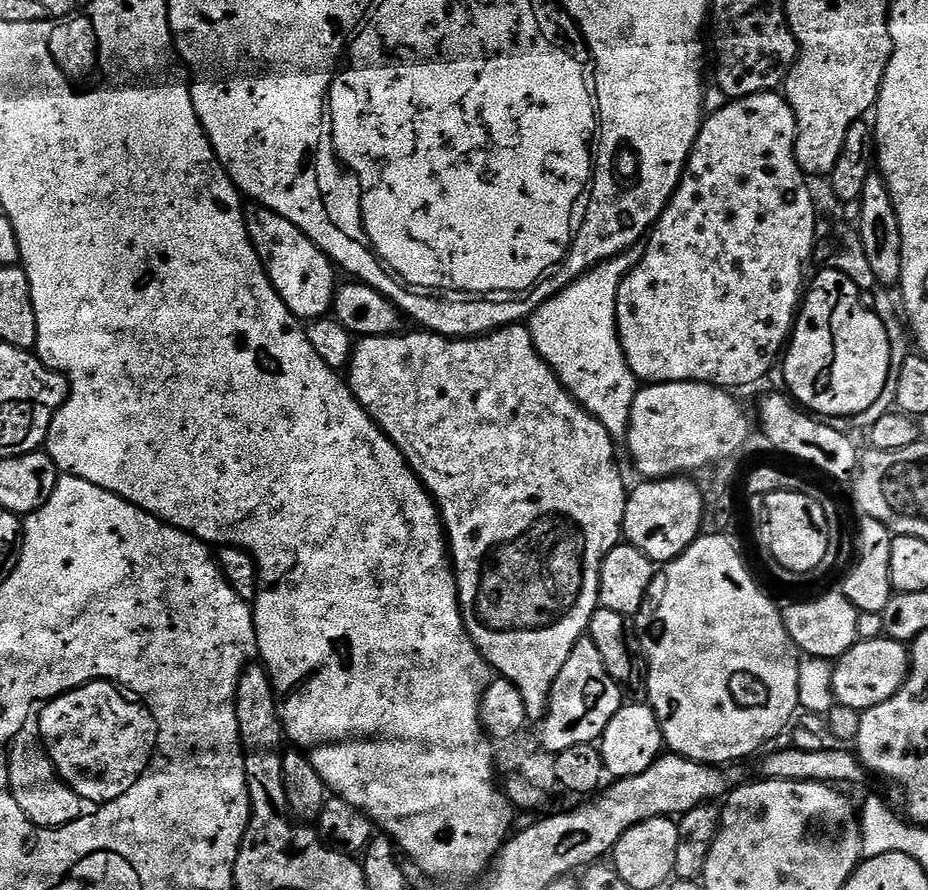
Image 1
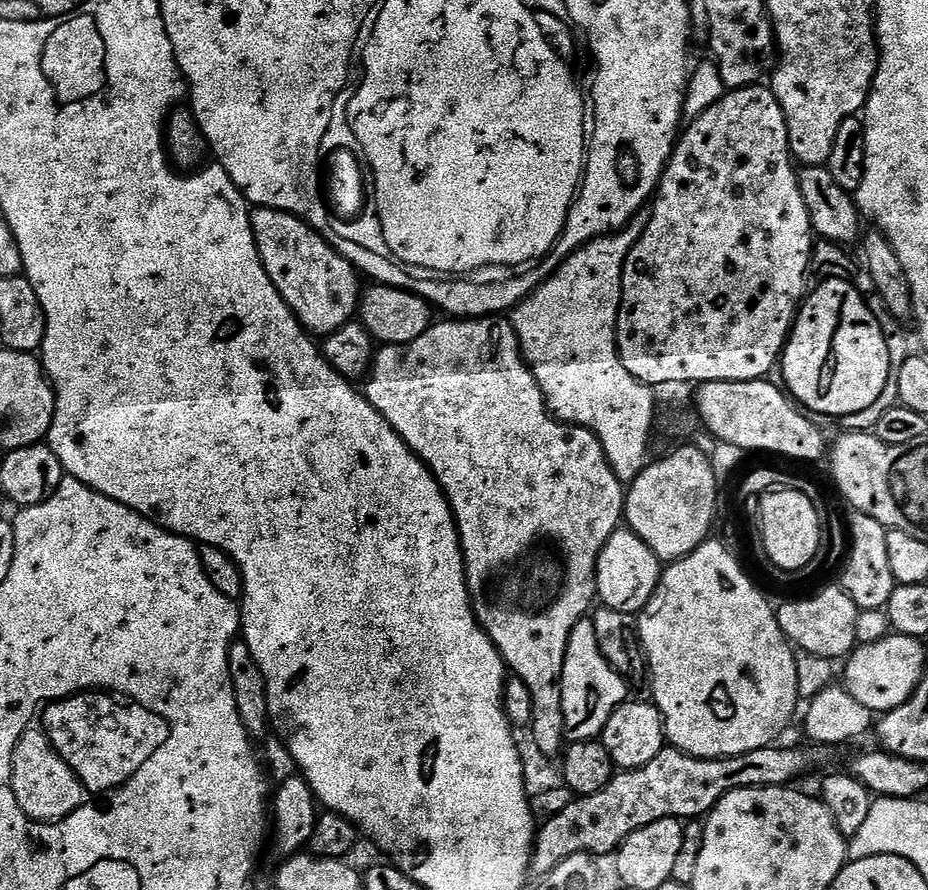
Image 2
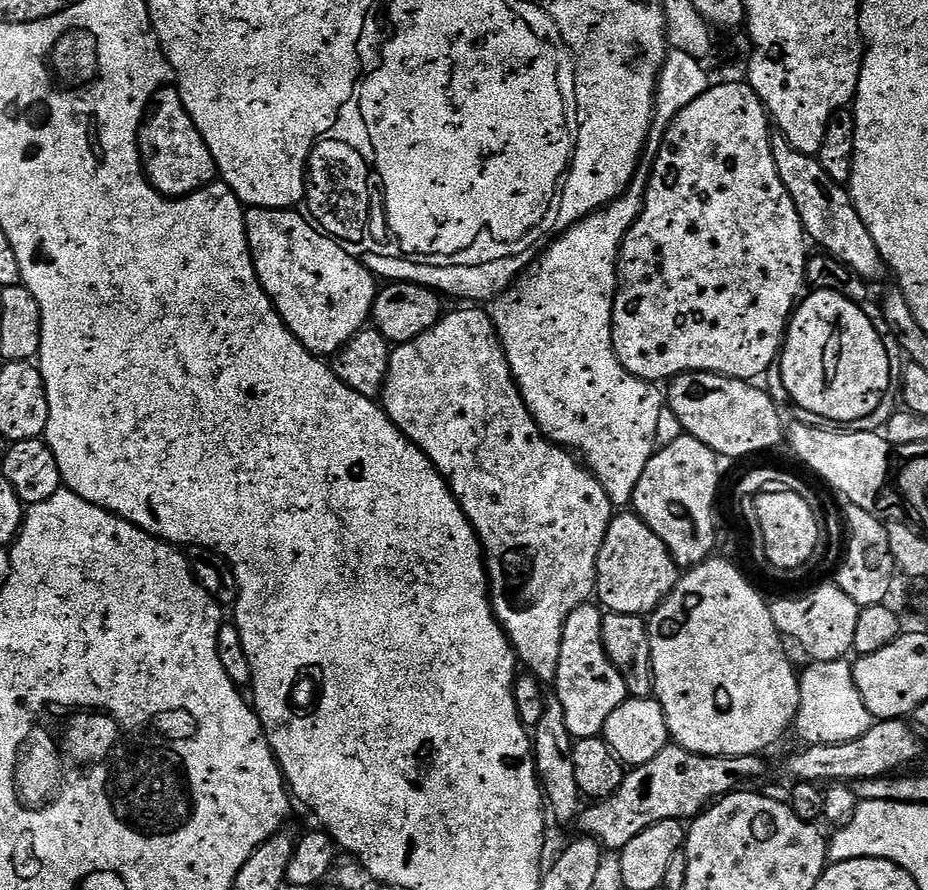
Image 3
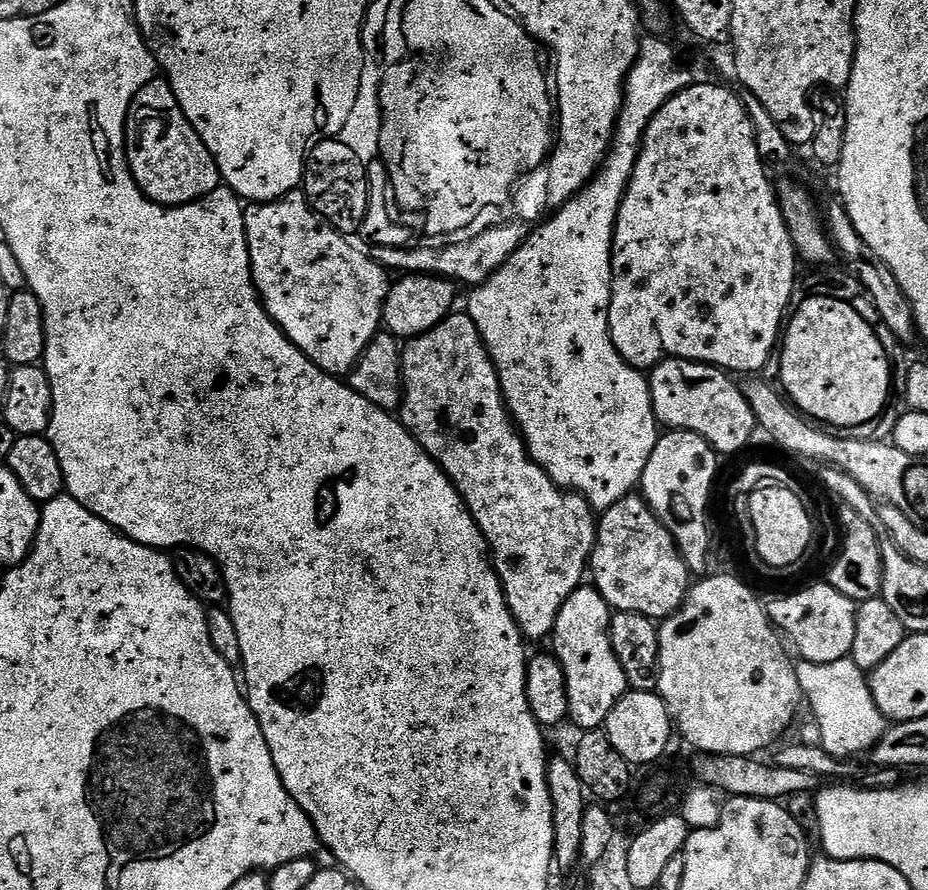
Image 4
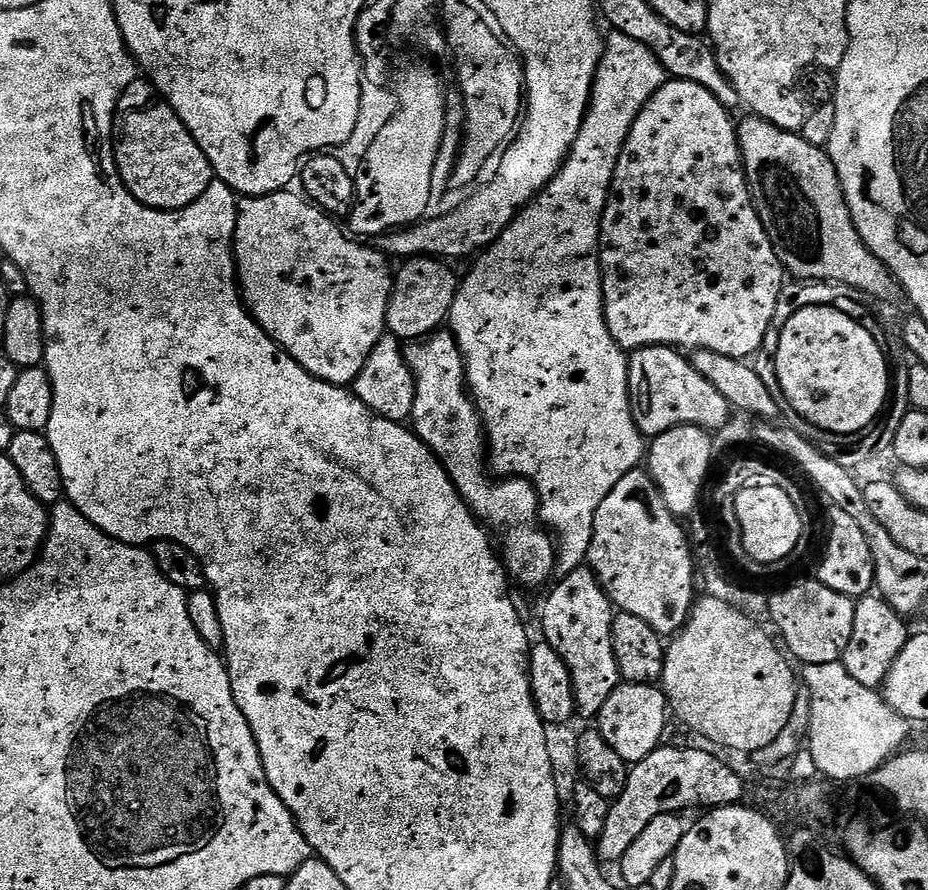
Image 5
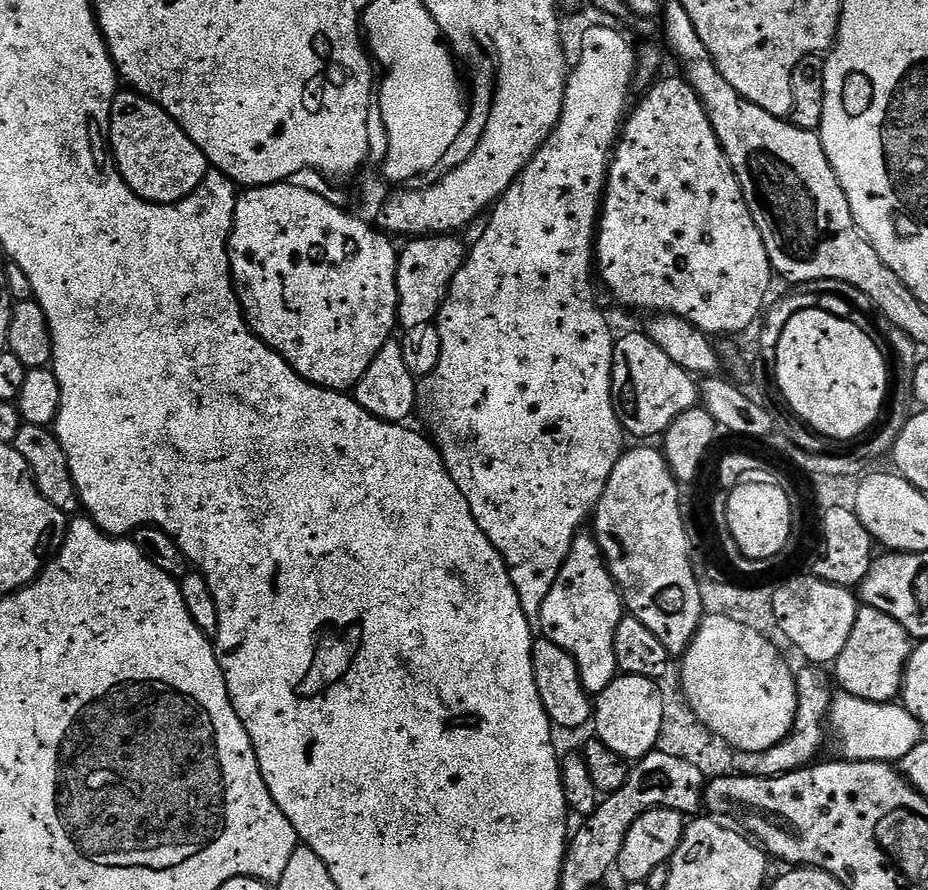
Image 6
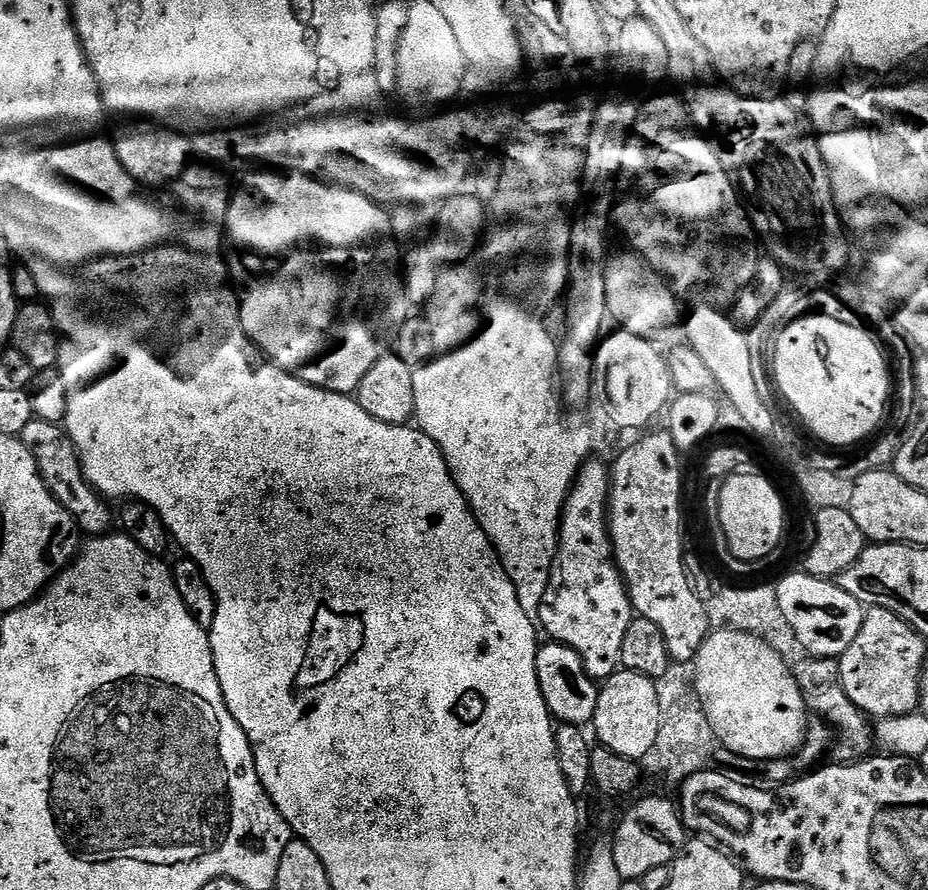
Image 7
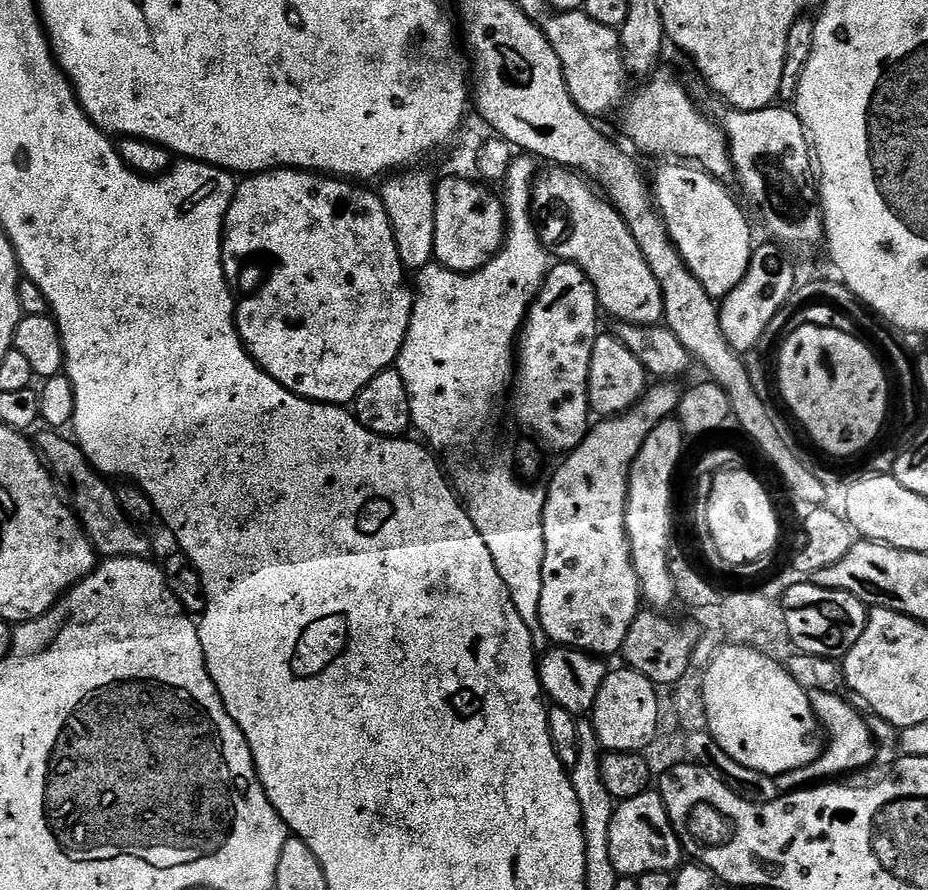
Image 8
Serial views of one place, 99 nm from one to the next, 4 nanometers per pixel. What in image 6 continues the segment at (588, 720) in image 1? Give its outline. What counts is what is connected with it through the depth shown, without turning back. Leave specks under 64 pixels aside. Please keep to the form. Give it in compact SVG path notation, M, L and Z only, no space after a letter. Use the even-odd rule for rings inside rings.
M581 531L570 546L570 554L566 554L566 562L558 578L554 578L554 586L550 586L550 594L546 594L546 602L542 602L538 632L543 639L562 646L562 650L566 650L566 654L574 658L578 674L582 678L582 686L590 694L606 690L606 686L610 686L610 682L618 675L614 658L614 634L618 630L618 622L624 619L625 615L624 601L608 572L608 564L600 552L600 543L591 531Z

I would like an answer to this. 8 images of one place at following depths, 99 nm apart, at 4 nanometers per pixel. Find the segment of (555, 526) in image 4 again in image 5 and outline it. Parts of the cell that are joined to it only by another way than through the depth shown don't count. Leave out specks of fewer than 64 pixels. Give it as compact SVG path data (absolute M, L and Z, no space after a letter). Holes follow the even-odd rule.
M437 330L431 336L412 342L405 347L404 357L416 379L416 397L412 411L411 427L420 441L438 457L448 472L465 504L489 529L497 528L504 535L502 559L509 577L528 588L540 588L558 568L558 548L553 537L542 527L538 513L540 495L530 481L523 478L493 478L486 467L486 433L484 420L468 386L468 375L464 373L464 359L455 336L448 330Z

